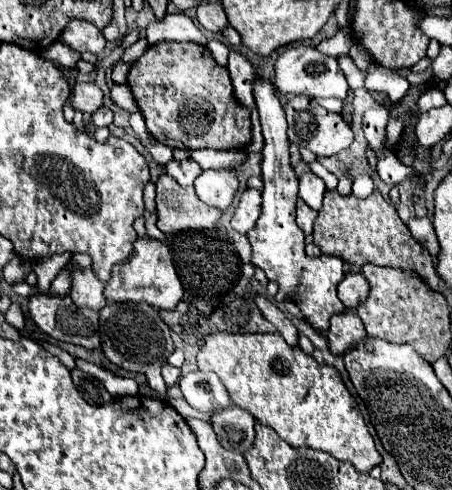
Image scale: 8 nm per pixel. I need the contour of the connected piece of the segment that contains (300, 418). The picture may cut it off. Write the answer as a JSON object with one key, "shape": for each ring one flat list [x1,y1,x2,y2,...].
{"shape":[[215,332,209,334,203,348,197,354,199,368,203,372,215,372,227,388,231,402,249,410,253,418,265,426,271,426,291,446,309,446,329,452,337,460,351,462,357,472,369,472,381,464,381,454,375,448,359,406,351,392,345,388,339,372,331,364,319,364,313,356,301,352,299,346,289,346,279,332,275,334,233,334]]}

